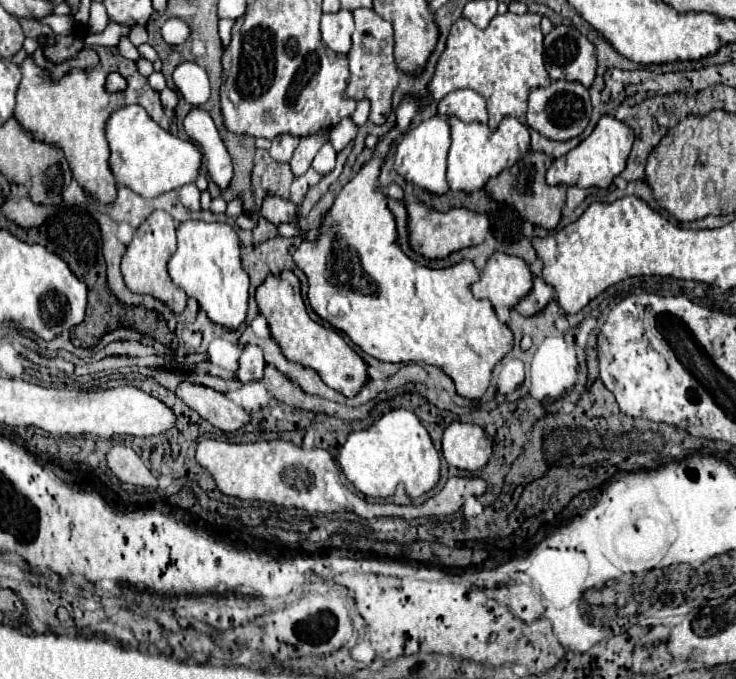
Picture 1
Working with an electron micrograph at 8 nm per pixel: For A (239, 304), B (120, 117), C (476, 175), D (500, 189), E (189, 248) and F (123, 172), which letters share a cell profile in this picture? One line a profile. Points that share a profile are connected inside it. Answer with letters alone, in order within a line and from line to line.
A E
B F
C
D

